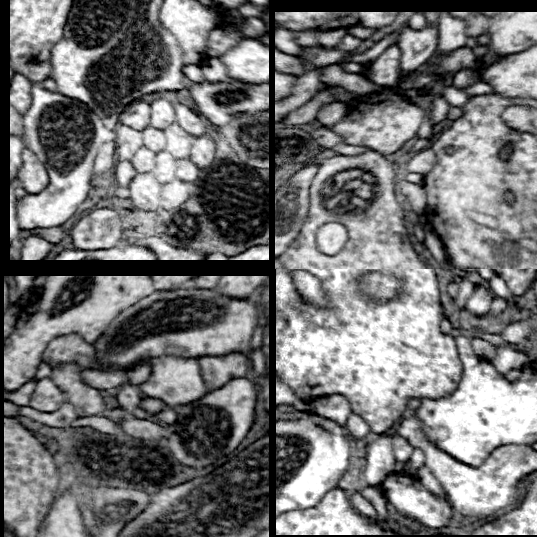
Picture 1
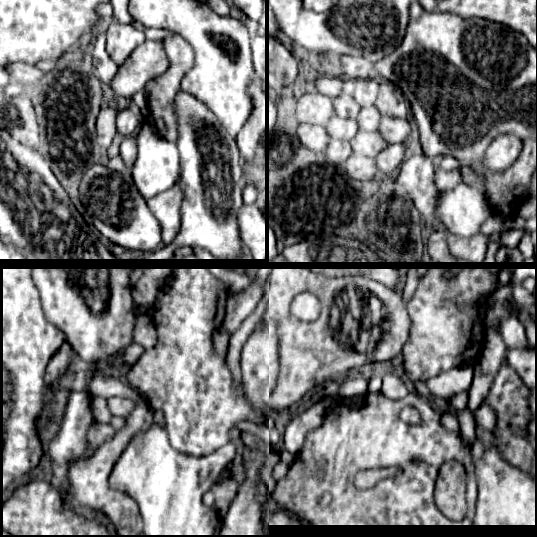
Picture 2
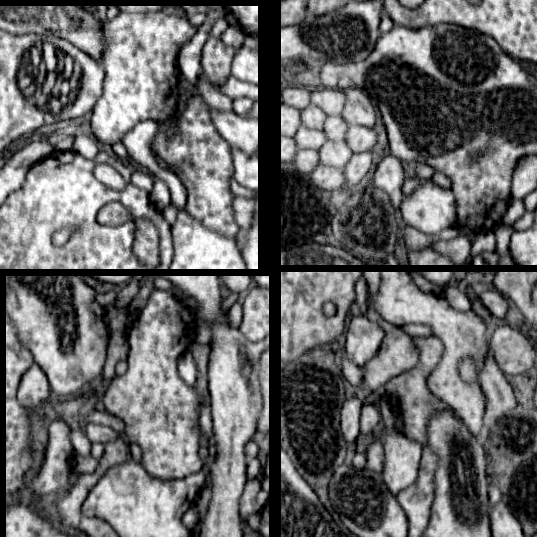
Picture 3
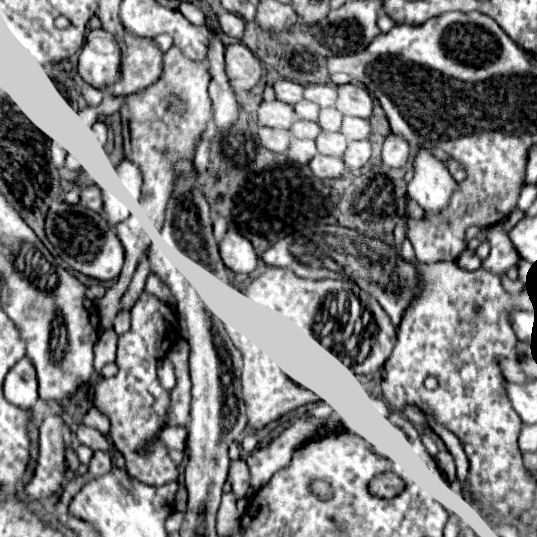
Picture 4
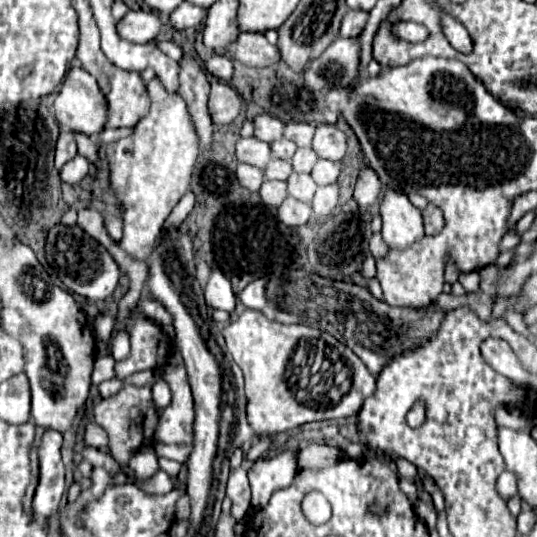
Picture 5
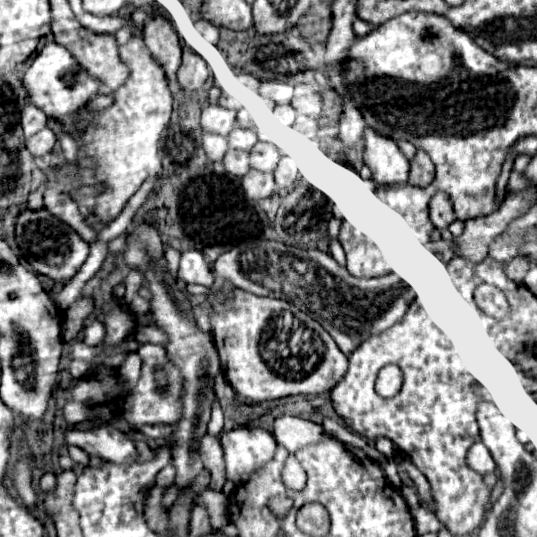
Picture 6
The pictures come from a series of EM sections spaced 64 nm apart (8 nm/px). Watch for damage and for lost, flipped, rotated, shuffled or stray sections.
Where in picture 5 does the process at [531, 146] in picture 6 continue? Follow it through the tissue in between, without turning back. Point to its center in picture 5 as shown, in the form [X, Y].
[531, 202]

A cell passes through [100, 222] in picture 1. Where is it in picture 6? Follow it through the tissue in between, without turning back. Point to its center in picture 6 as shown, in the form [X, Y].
[192, 75]

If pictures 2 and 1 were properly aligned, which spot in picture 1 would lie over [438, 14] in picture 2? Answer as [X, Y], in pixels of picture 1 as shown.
[58, 63]

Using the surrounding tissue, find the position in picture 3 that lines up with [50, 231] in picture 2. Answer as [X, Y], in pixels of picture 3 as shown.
[297, 531]

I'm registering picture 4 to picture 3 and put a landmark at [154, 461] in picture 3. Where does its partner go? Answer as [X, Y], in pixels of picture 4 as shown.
[134, 467]

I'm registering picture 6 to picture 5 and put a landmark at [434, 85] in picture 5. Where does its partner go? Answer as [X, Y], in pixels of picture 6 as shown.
[418, 38]

